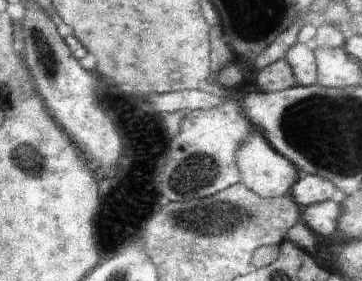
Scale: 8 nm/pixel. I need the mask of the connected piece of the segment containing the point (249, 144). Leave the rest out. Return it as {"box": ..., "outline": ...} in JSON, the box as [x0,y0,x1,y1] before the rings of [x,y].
{"box":[235,128,300,198],"outline":[[[256,128],[244,136],[238,145],[235,158],[240,172],[239,181],[261,198],[290,196],[291,187],[300,176],[297,167],[287,157],[280,155]]]}

